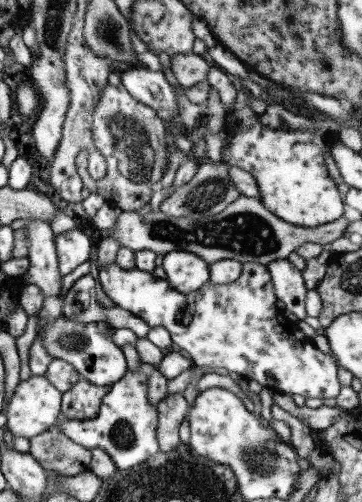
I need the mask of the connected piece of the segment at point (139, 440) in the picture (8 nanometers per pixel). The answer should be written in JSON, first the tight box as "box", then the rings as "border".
{"box":[57,361,160,469],"border":[[[140,361],[139,369],[124,373],[124,376],[112,384],[110,390],[104,394],[96,418],[77,421],[59,416],[57,425],[60,432],[88,450],[101,448],[112,459],[117,469],[136,466],[156,454],[156,451],[160,451],[154,436],[158,404],[150,406],[146,396],[146,380],[152,369],[152,364]]]}

